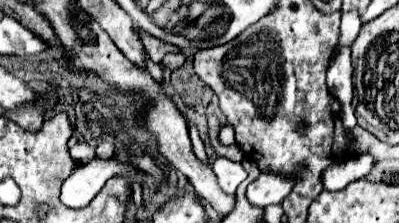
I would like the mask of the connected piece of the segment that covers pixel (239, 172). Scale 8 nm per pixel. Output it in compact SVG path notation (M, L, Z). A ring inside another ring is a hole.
M216 157L212 161L212 169L218 177L218 183L220 187L226 191L226 193L236 193L236 187L246 179L246 171L240 163L236 161L230 161L226 157Z

